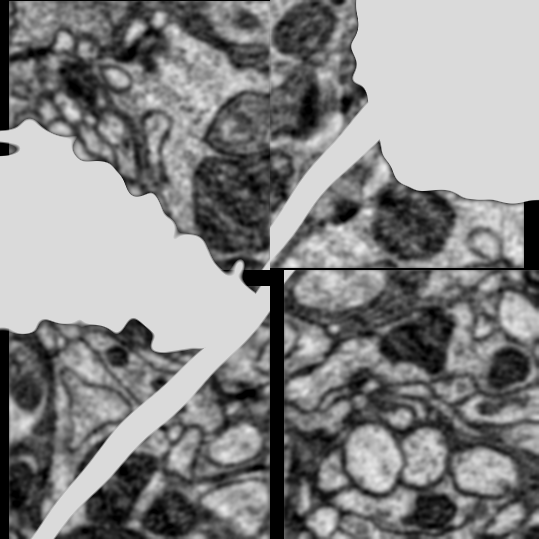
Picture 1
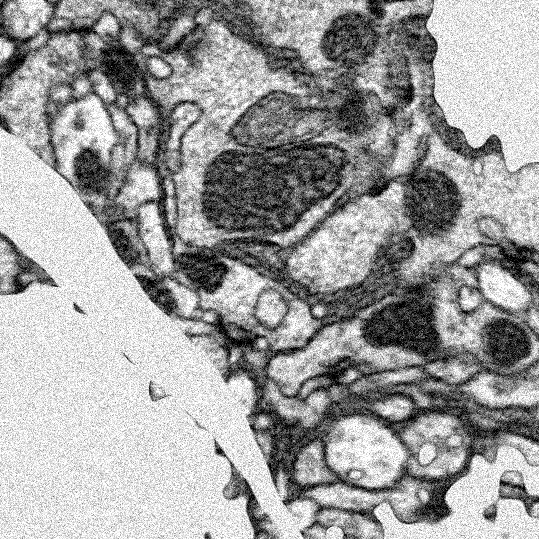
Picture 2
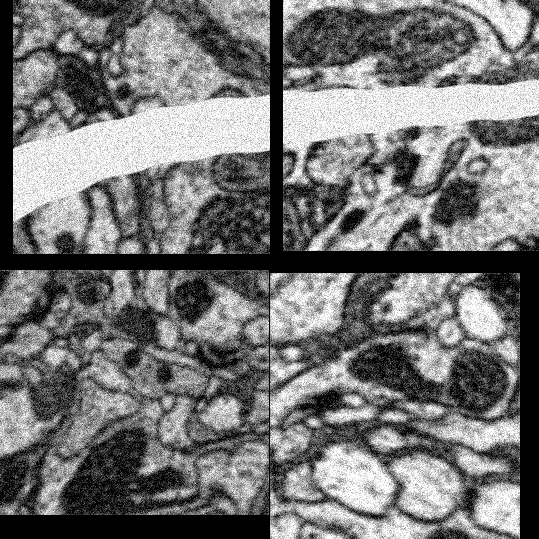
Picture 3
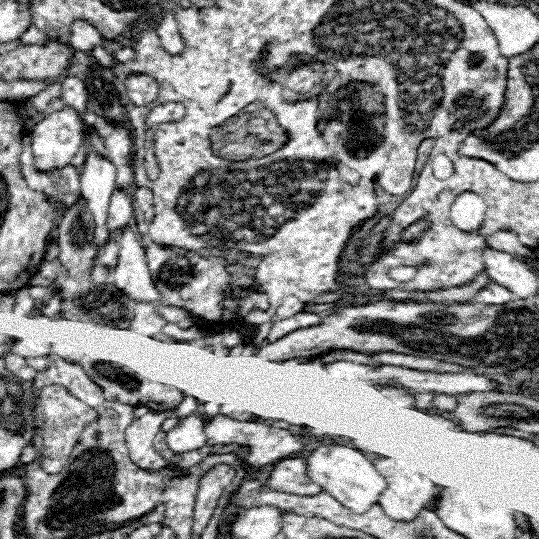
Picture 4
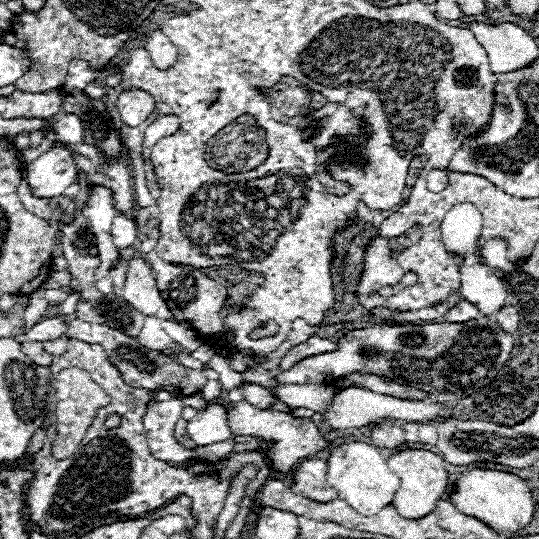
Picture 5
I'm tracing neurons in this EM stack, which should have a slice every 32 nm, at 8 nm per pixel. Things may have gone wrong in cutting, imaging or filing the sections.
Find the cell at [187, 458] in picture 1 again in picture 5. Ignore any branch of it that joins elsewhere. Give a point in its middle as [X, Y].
[160, 419]

